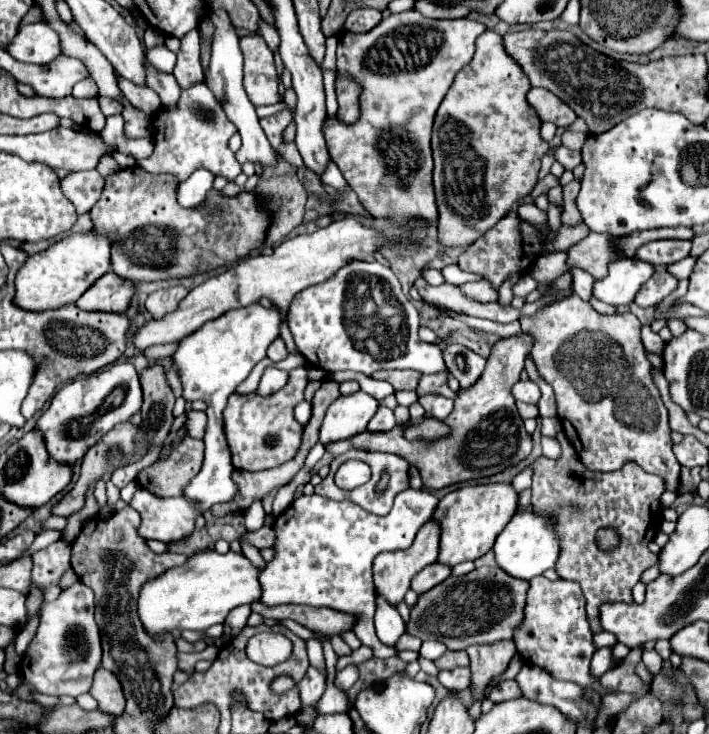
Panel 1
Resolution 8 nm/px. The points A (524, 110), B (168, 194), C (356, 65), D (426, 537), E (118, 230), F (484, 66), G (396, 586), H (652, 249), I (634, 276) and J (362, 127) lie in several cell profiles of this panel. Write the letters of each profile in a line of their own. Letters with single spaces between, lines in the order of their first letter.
A F
B E
C J
D G
H
I

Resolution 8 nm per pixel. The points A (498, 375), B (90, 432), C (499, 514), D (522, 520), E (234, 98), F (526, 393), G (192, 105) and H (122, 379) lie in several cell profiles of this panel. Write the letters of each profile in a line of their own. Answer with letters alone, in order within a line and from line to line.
A
B H
C
D
E
F
G

